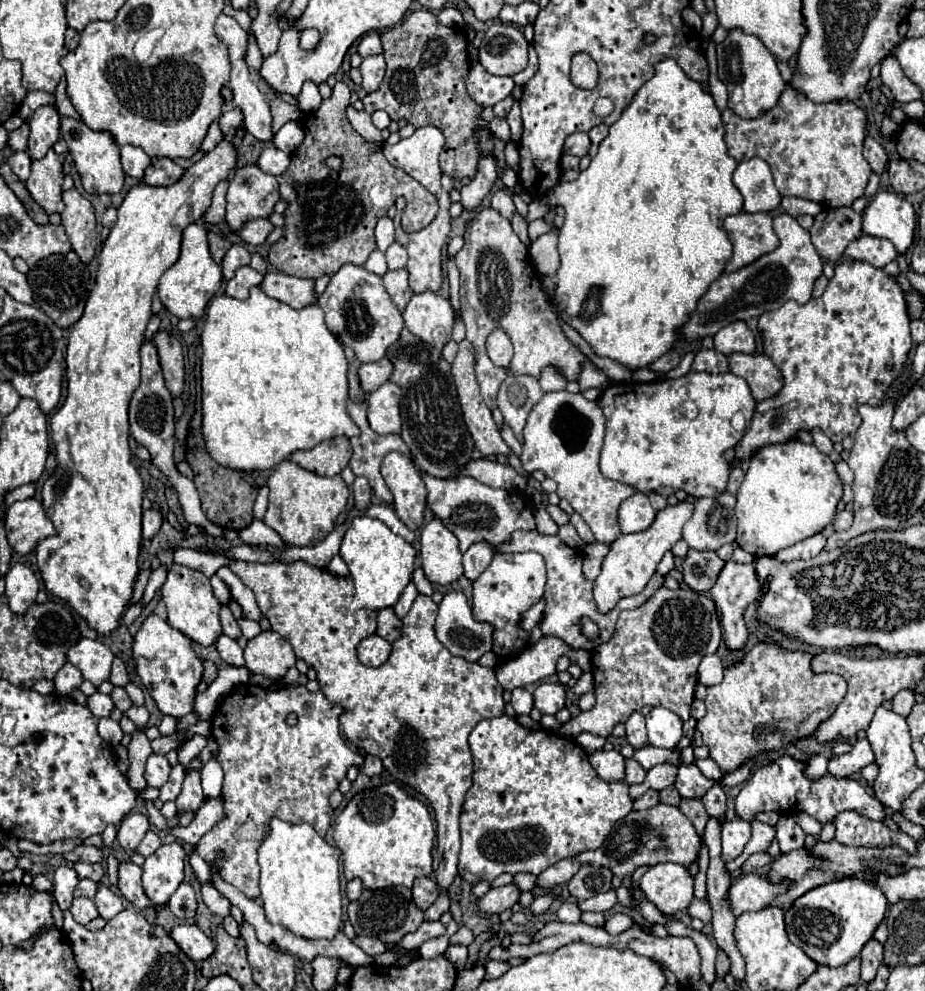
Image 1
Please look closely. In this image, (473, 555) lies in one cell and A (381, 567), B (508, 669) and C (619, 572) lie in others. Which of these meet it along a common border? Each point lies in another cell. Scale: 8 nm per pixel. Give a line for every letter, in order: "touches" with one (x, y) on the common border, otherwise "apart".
A: apart
B: apart
C: apart

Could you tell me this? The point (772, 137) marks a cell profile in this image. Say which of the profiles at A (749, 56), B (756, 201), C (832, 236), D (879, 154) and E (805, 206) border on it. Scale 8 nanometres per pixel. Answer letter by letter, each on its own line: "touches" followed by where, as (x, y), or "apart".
A: touches (763, 112)
B: touches (770, 170)
C: touches (837, 207)
D: touches (864, 156)
E: touches (805, 198)

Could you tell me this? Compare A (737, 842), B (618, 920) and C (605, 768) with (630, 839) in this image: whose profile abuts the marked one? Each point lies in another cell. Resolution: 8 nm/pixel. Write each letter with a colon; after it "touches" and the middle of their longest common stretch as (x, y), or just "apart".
A: apart
B: apart
C: apart

